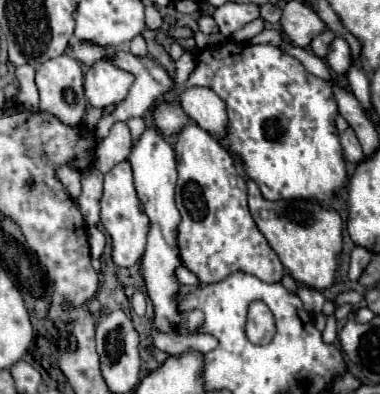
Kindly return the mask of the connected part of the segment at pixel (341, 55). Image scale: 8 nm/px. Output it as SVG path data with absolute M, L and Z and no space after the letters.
M336 38L332 42L330 52L326 56L326 62L336 74L348 74L348 70L352 66L352 56L350 56L350 46L344 38Z

